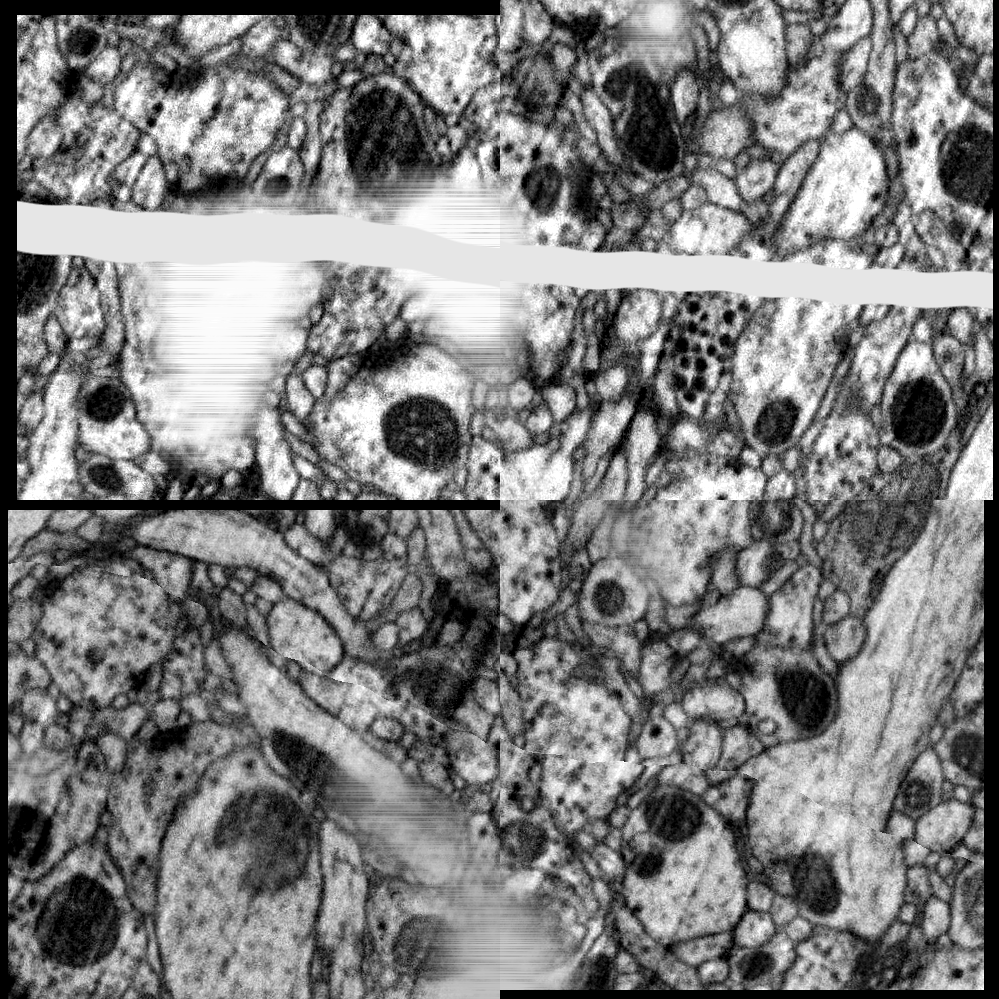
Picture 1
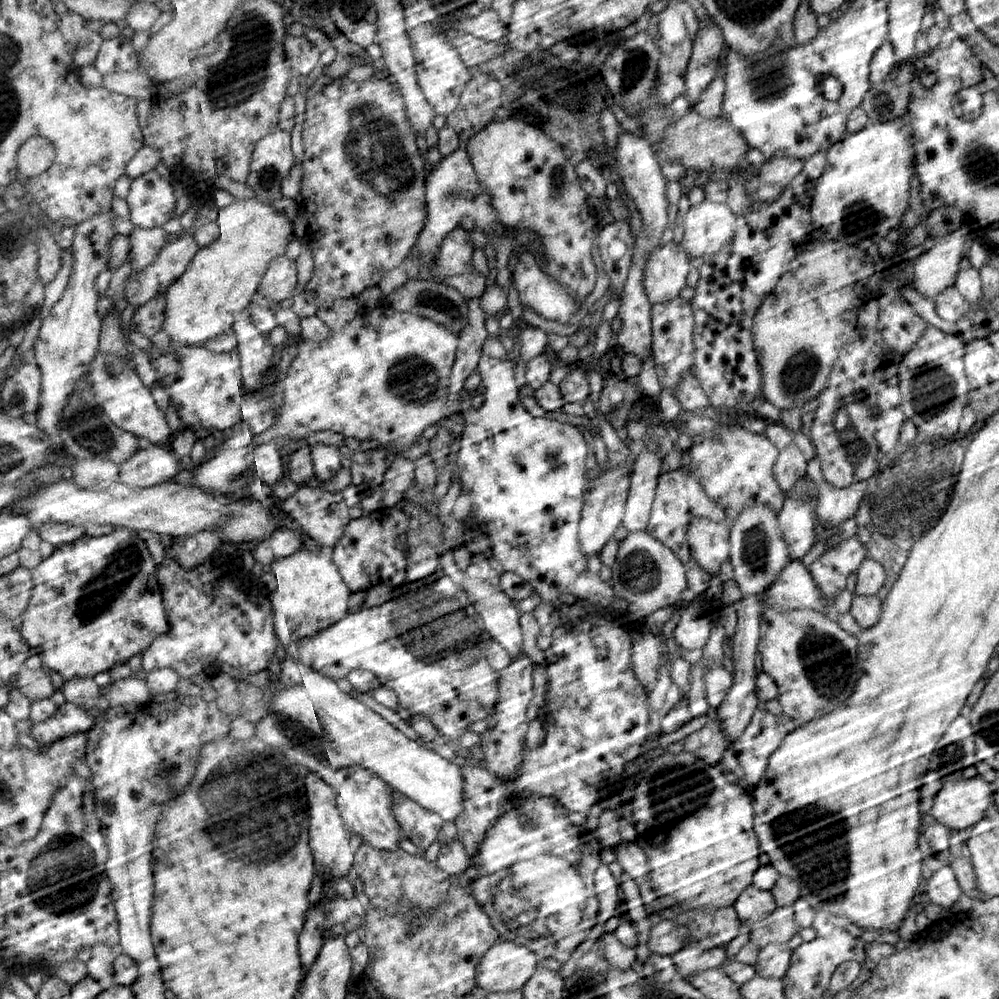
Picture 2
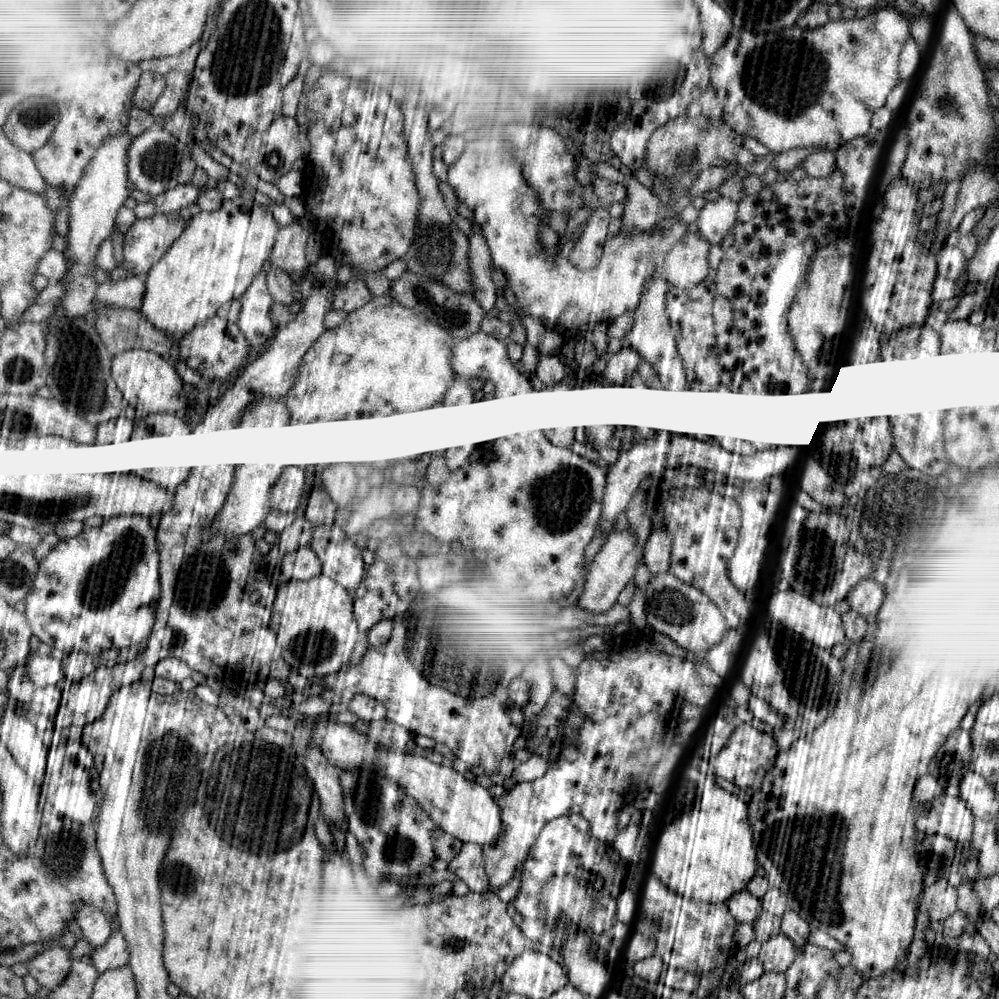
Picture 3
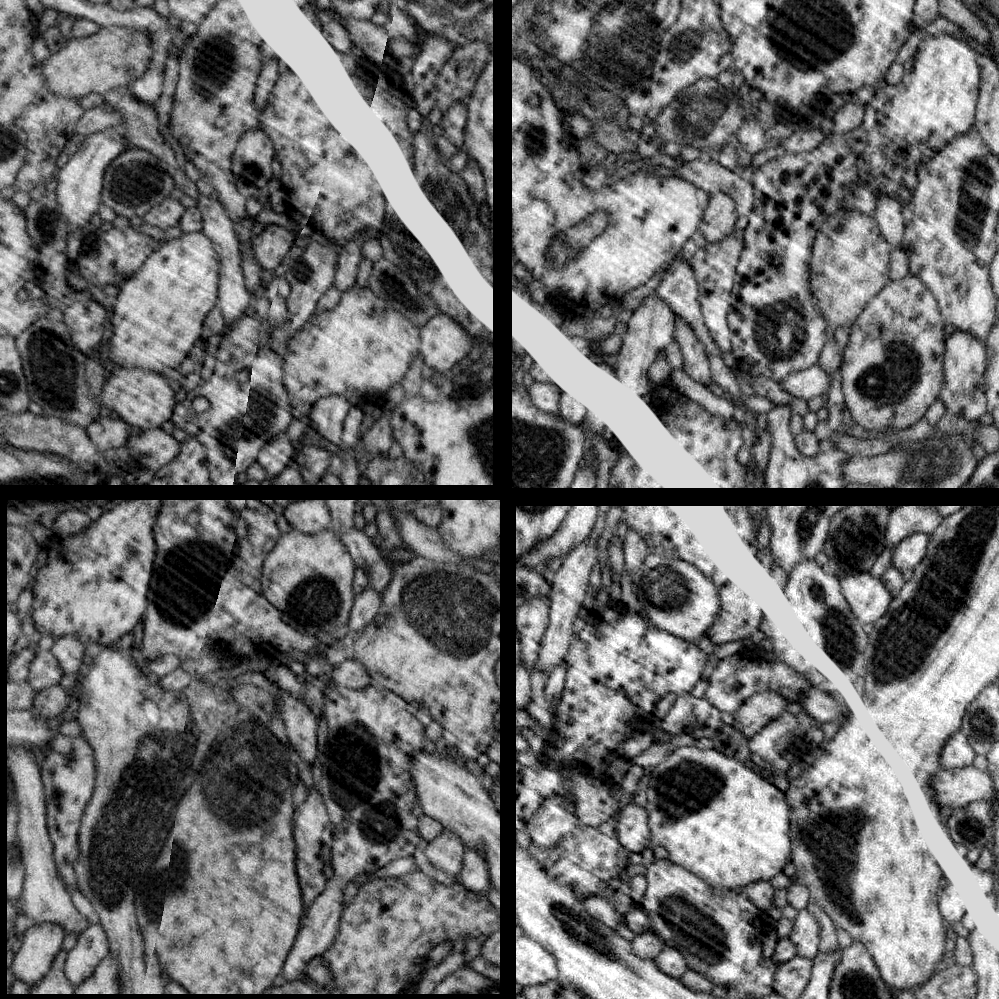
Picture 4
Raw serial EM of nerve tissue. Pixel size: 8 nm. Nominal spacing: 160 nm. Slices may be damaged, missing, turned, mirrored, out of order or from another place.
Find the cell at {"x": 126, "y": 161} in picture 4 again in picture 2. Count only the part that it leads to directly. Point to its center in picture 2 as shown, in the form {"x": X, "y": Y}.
{"x": 152, "y": 199}

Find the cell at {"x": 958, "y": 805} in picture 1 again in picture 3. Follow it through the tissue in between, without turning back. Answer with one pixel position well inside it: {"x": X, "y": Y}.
{"x": 946, "y": 815}

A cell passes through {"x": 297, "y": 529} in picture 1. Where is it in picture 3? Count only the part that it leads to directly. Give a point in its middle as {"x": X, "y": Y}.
{"x": 342, "y": 560}

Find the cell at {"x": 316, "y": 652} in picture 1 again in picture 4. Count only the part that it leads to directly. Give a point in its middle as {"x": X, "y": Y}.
{"x": 311, "y": 580}

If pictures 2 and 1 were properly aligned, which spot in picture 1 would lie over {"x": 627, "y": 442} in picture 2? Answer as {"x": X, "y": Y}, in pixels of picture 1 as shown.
{"x": 610, "y": 470}

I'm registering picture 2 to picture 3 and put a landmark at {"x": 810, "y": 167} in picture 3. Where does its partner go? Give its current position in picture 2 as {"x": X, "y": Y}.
{"x": 791, "y": 162}

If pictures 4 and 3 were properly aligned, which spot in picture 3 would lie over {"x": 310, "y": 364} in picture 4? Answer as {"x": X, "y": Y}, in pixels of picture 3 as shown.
{"x": 325, "y": 372}

